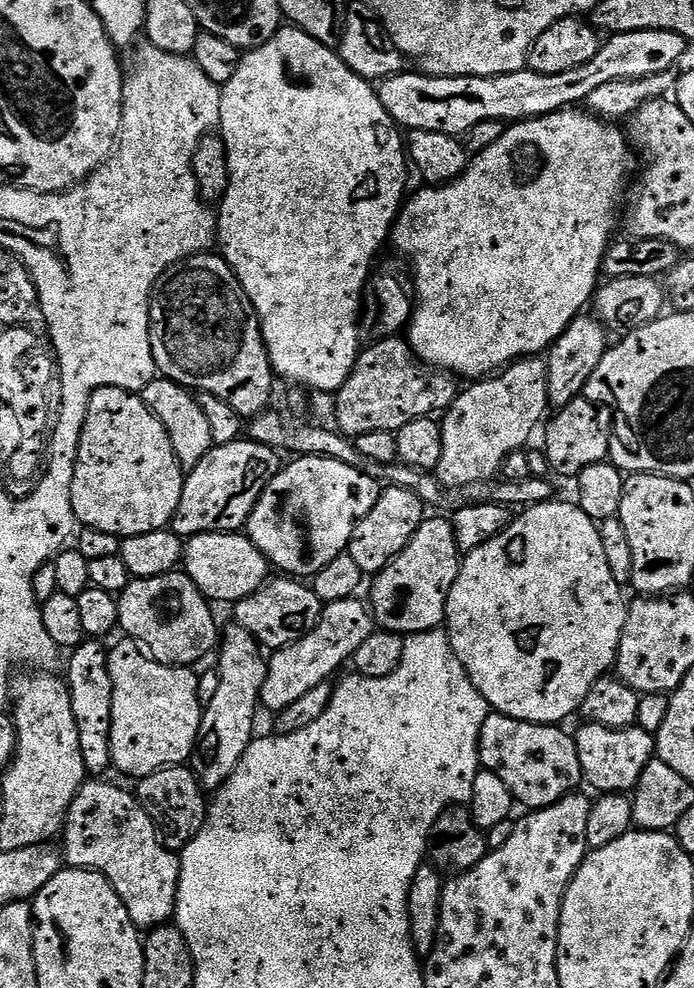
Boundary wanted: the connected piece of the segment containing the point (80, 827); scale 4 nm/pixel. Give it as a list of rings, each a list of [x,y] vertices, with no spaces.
[[[92,778],[83,784],[68,811],[62,855],[71,867],[103,872],[141,930],[169,923],[176,914],[180,858],[165,846],[156,824],[131,791]]]

